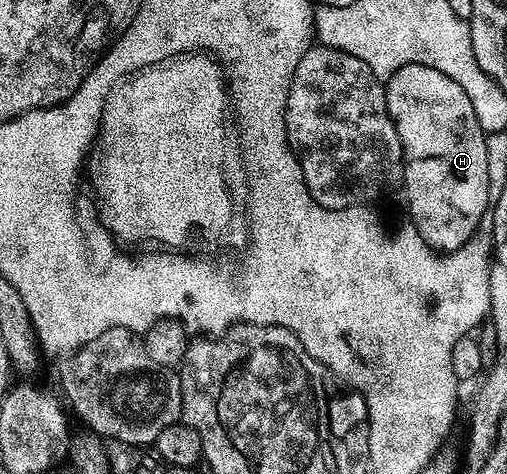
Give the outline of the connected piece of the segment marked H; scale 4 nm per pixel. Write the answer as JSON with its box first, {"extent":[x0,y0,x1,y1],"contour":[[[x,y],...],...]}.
{"extent":[384,65,491,253],"contour":[[[403,65],[403,69],[396,71],[384,84],[384,89],[385,104],[389,110],[391,121],[399,133],[401,151],[405,154],[405,182],[403,184],[403,192],[405,191],[405,203],[409,206],[408,222],[419,233],[419,237],[423,237],[423,241],[428,247],[433,248],[434,251],[444,253],[459,249],[476,233],[477,228],[486,222],[487,212],[491,207],[489,178],[487,177],[487,151],[485,145],[487,135],[486,132],[481,132],[481,123],[477,120],[478,108],[471,101],[471,97],[467,97],[467,93],[463,93],[463,88],[459,85],[455,85],[455,81],[451,81],[451,77],[443,77],[443,73],[439,73],[439,69],[431,69],[427,65]]]}

